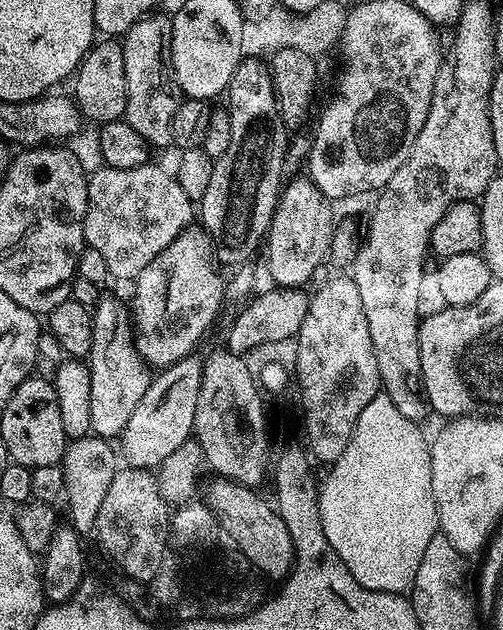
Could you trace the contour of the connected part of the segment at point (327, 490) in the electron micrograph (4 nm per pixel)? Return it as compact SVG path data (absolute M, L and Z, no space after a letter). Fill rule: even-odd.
M376 395L362 409L350 445L327 468L328 476L319 484L320 516L326 541L342 557L346 569L354 573L354 581L366 589L391 595L411 592L414 577L418 577L418 565L422 565L422 553L426 553L426 545L438 533L440 522L432 492L432 452L429 440L424 440L420 430L417 424L398 413L388 395Z

